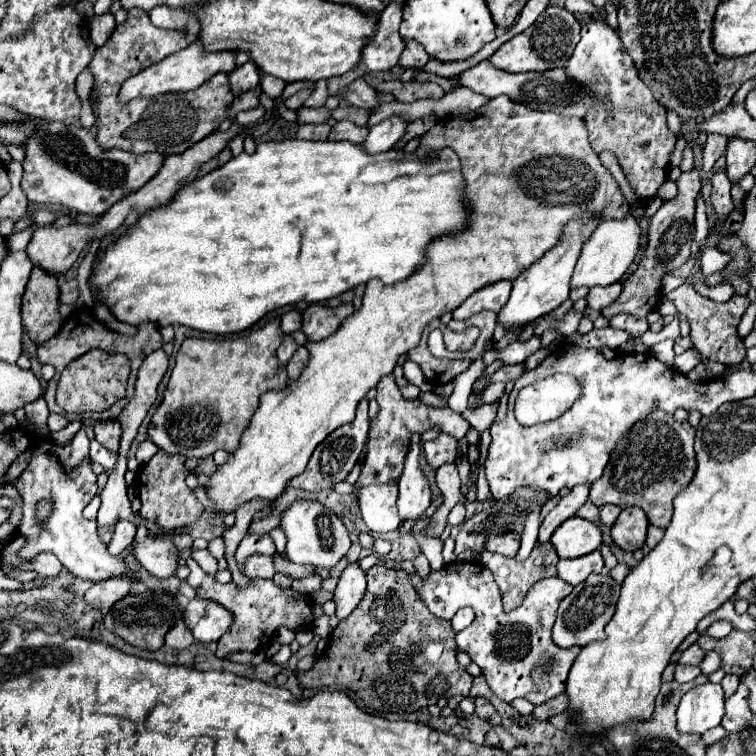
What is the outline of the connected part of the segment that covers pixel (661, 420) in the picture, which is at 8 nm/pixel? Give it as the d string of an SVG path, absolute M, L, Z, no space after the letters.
M661 410L651 412L645 420L633 424L617 442L603 476L591 484L591 502L595 506L639 506L653 526L667 528L673 514L673 498L687 488L695 474L693 438L695 428L689 422L677 422L671 414Z

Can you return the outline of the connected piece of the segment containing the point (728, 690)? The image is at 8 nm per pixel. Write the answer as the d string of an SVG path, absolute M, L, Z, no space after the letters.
M727 674L723 680L721 680L721 686L723 686L723 692L725 692L725 698L729 698L731 694L735 693L737 686L739 686L741 678L735 676L735 674Z

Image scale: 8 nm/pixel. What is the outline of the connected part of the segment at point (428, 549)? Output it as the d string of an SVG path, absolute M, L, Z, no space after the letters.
M423 518L423 520L415 522L411 534L415 536L421 554L425 554L425 558L429 560L431 570L439 570L439 568L443 566L443 556L441 556L443 540L441 540L441 538L433 538L433 536L429 536L429 534L425 532L427 524L429 524L429 518Z

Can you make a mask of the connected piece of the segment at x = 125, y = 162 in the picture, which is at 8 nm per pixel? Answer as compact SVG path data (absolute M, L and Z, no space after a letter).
M47 122L45 126L35 128L23 146L25 160L21 188L27 200L35 204L59 204L89 216L101 216L123 196L147 184L163 166L165 156L157 152L137 156L119 148L105 150L97 146L95 136L95 124L83 128L77 122Z

